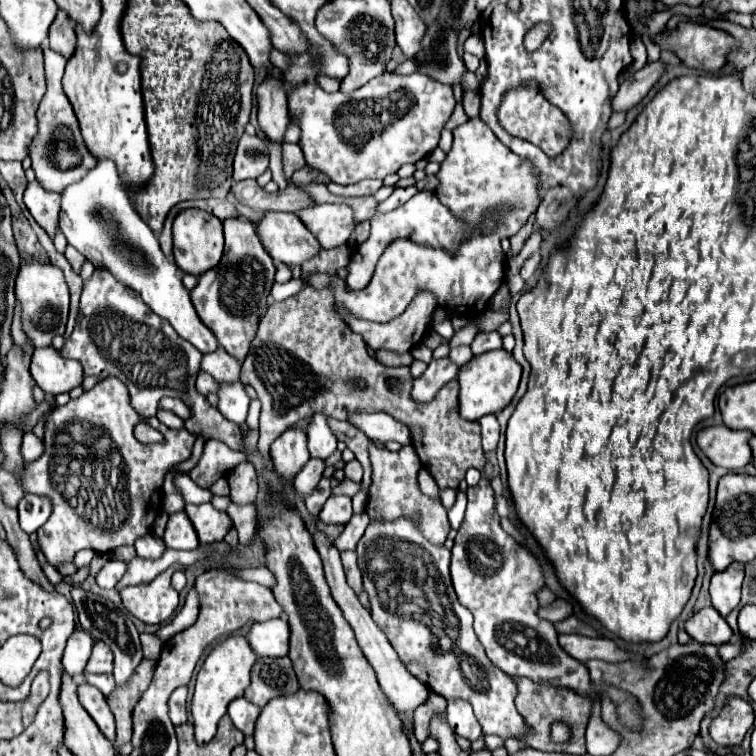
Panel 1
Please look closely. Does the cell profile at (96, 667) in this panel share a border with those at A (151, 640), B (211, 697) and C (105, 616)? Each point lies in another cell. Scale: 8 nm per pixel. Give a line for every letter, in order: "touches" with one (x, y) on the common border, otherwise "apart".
A: apart
B: apart
C: touches (111, 651)

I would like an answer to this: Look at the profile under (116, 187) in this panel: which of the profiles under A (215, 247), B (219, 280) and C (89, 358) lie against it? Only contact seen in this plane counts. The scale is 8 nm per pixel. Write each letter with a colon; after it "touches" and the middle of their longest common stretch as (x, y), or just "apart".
A: touches (177, 265)
B: touches (202, 320)
C: touches (151, 309)

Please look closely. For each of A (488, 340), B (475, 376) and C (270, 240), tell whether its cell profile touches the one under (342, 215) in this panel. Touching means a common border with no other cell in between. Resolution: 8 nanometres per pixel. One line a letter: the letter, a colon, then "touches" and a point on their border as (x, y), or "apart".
A: apart
B: apart
C: touches (309, 230)

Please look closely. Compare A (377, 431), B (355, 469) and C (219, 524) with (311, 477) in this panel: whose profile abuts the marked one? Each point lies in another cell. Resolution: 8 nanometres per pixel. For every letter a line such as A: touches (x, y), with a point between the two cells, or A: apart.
A: apart
B: apart
C: apart

